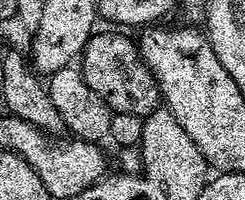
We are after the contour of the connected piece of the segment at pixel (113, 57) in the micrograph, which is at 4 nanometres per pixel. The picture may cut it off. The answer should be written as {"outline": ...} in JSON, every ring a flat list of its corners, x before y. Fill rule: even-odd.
{"outline":[[111,30,115,31,99,31,92,34,83,47,81,70,85,85,89,85,89,89,93,89,93,93,97,93,97,97,101,97,113,113,133,113,144,117,152,115,161,107,157,81,141,57,138,42,122,35,127,34,122,30]]}

